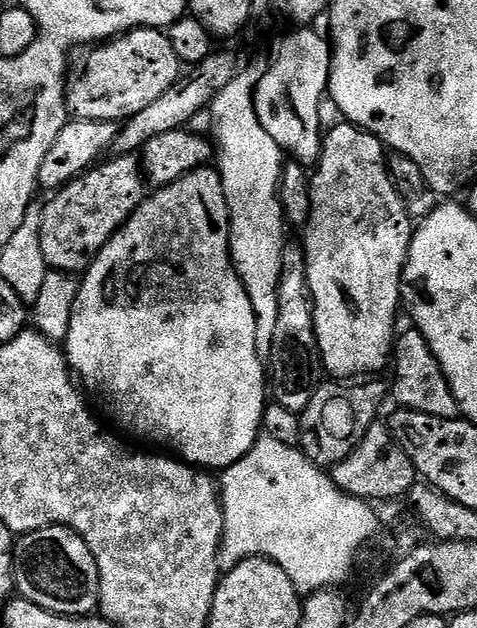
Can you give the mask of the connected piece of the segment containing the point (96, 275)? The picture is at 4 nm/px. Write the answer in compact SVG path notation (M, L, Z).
M201 168L182 176L182 180L174 184L159 187L153 194L156 194L153 198L152 195L145 197L140 207L128 217L128 223L116 231L83 275L84 282L82 278L76 291L74 312L70 316L66 357L73 375L112 405L113 412L120 417L120 422L126 429L133 430L136 434L145 434L160 446L169 446L173 455L179 456L190 466L203 468L208 472L223 472L242 460L242 456L246 456L246 452L256 446L264 425L264 408L270 398L270 390L266 385L266 362L265 359L264 362L260 359L263 357L258 348L258 328L252 301L232 265L232 221L224 185L219 169Z

